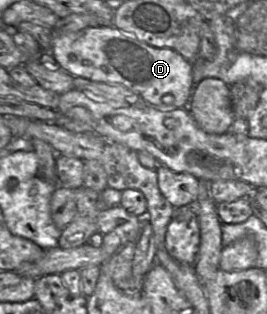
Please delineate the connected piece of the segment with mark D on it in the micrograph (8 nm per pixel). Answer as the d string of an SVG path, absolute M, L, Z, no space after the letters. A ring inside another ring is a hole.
M112 26L87 27L52 39L50 50L57 66L73 77L118 84L137 93L159 111L188 108L195 87L192 63L168 48L140 42Z

